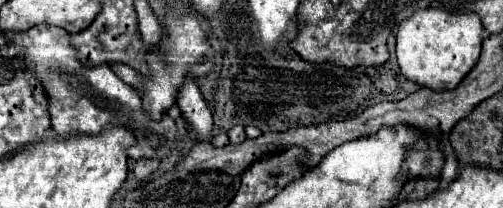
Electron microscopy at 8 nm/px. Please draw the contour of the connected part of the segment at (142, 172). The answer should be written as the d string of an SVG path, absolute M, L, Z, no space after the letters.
M138 158L134 162L134 176L138 180L146 180L156 168L158 168L158 162L160 160L152 160L152 158Z

